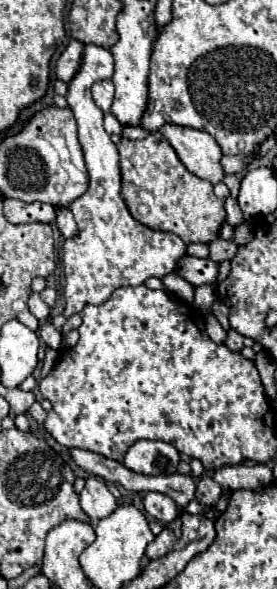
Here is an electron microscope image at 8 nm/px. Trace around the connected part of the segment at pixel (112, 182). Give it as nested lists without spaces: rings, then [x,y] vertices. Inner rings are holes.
[[[86,44],[82,52],[82,64],[74,78],[68,82],[66,100],[78,122],[78,142],[88,166],[90,186],[86,194],[70,204],[70,212],[74,214],[80,234],[64,242],[64,318],[80,314],[86,304],[102,304],[120,286],[140,286],[152,276],[162,278],[164,274],[174,272],[178,260],[186,254],[186,244],[180,240],[180,236],[172,232],[150,230],[148,226],[136,222],[120,196],[118,150],[116,144],[112,144],[110,136],[104,132],[104,112],[94,104],[90,94],[94,82],[112,78],[112,74],[112,54],[106,48]]]

